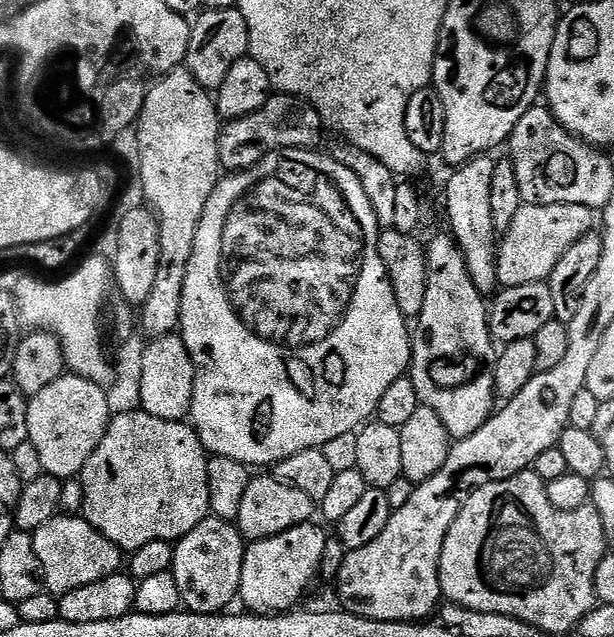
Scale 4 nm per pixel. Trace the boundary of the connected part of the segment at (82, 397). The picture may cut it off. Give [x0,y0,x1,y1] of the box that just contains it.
[28,374,112,480]

